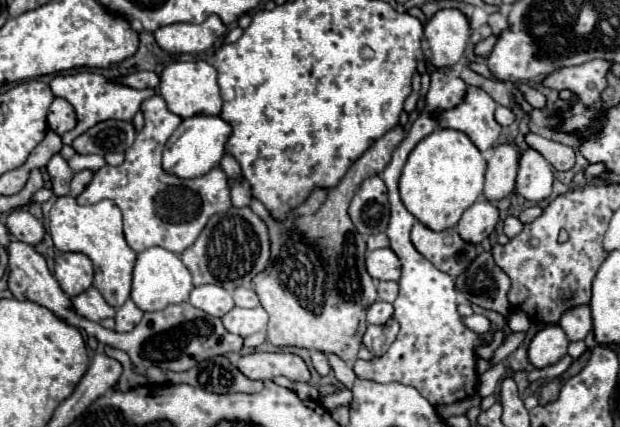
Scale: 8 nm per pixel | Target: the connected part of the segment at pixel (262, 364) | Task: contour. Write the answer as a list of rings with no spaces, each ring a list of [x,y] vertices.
[[[254,351],[242,355],[238,361],[238,369],[246,377],[260,381],[272,379],[276,375],[286,375],[292,381],[310,381],[310,371],[304,359],[286,351],[278,351],[278,353]]]

